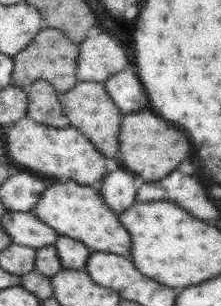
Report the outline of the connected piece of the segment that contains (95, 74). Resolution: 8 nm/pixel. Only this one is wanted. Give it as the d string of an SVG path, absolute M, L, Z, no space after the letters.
M102 32L96 37L84 39L79 45L80 53L77 57L79 82L100 83L114 73L126 70L128 57L112 35Z

